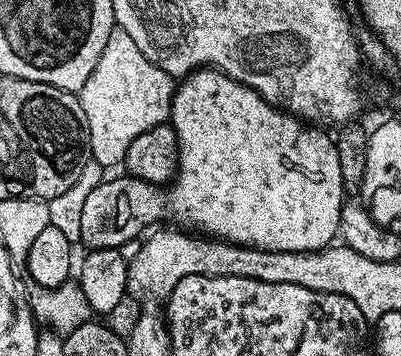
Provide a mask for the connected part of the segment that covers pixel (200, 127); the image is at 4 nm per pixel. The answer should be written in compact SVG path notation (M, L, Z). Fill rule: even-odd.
M199 68L190 76L182 77L178 81L175 95L172 98L172 108L169 123L175 129L177 142L179 143L179 168L173 179L166 187L158 184L150 184L144 180L138 180L136 176L120 174L116 180L104 178L95 190L90 191L81 211L81 244L84 249L92 248L117 248L122 249L146 224L155 224L166 216L172 216L176 225L187 230L194 230L196 233L208 232L208 237L216 241L226 241L229 244L240 244L243 248L260 248L269 252L322 252L339 235L339 219L341 210L345 203L343 191L343 179L341 178L341 162L337 162L337 150L335 141L329 135L326 136L324 129L319 126L312 126L304 122L298 116L292 116L283 111L282 108L269 103L261 94L257 94L249 86L229 78L216 68Z

